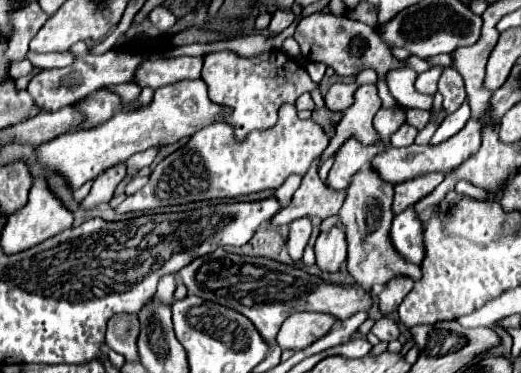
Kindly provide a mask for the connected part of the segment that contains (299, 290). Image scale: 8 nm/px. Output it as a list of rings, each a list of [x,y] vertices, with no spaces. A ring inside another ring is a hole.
[[[217,248],[209,256],[201,256],[193,260],[177,276],[187,286],[189,294],[201,296],[203,300],[217,302],[221,306],[227,306],[245,314],[255,324],[255,328],[261,330],[261,336],[265,336],[269,344],[275,342],[275,336],[281,324],[285,322],[285,318],[297,310],[323,312],[323,314],[335,316],[337,320],[345,320],[359,310],[367,310],[373,302],[371,290],[361,292],[359,286],[351,286],[351,288],[333,286],[307,274],[301,268],[293,268],[269,258],[231,254],[231,252],[225,252],[223,248]]]

